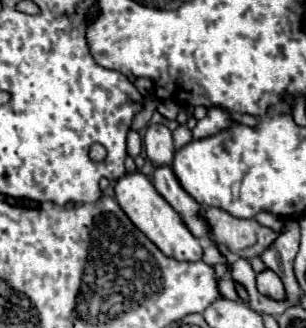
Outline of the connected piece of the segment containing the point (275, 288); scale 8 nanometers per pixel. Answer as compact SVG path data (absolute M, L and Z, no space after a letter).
M265 269L263 273L257 275L257 289L259 289L263 295L271 297L271 299L277 299L277 301L285 299L283 281L279 279L279 275L273 275L273 271L269 271L269 269Z

